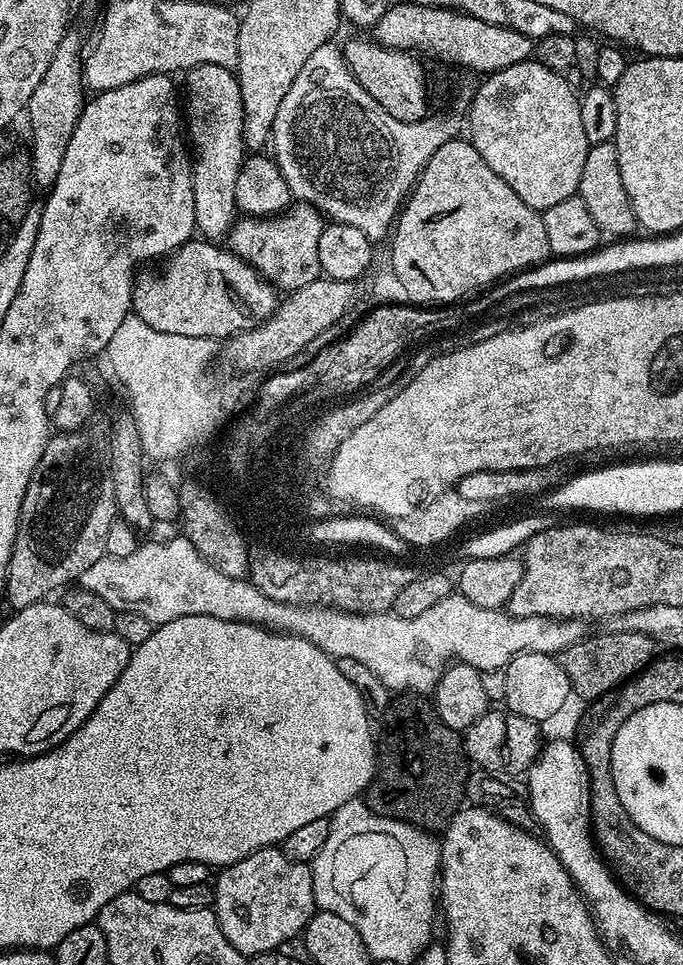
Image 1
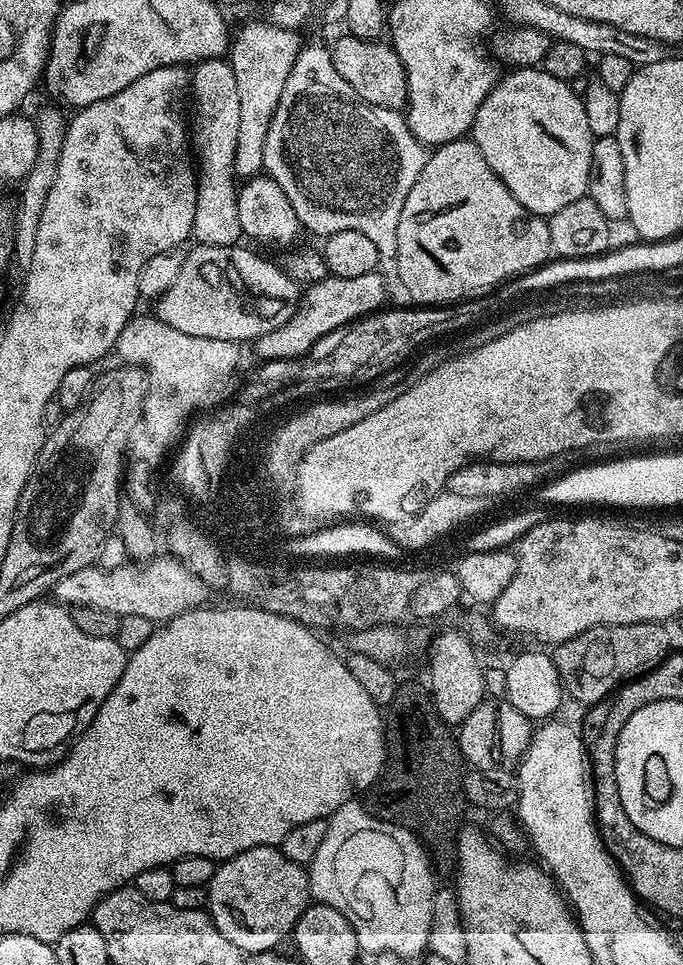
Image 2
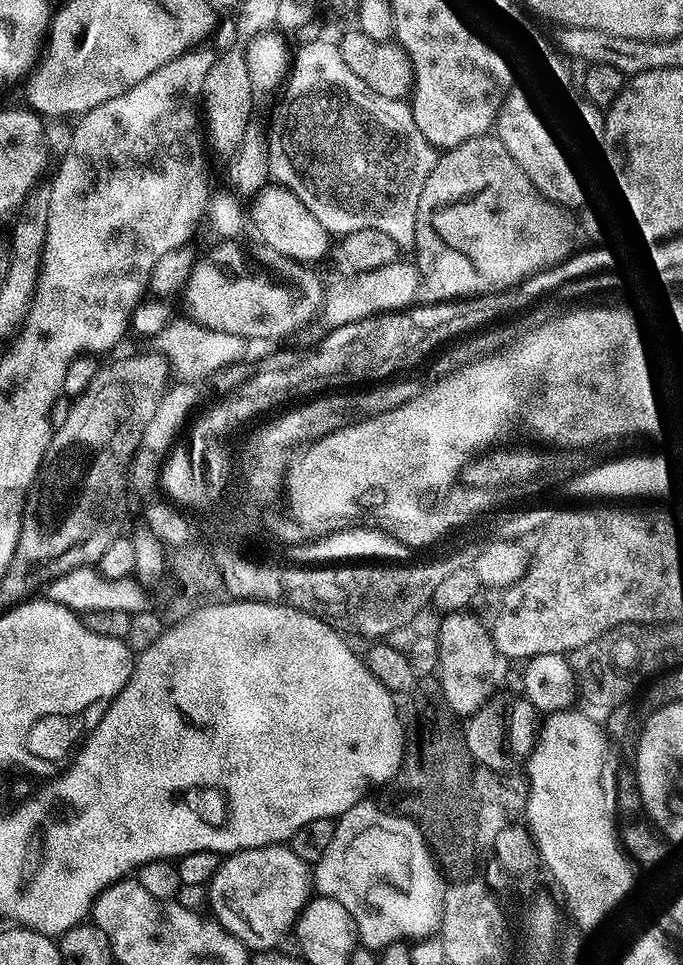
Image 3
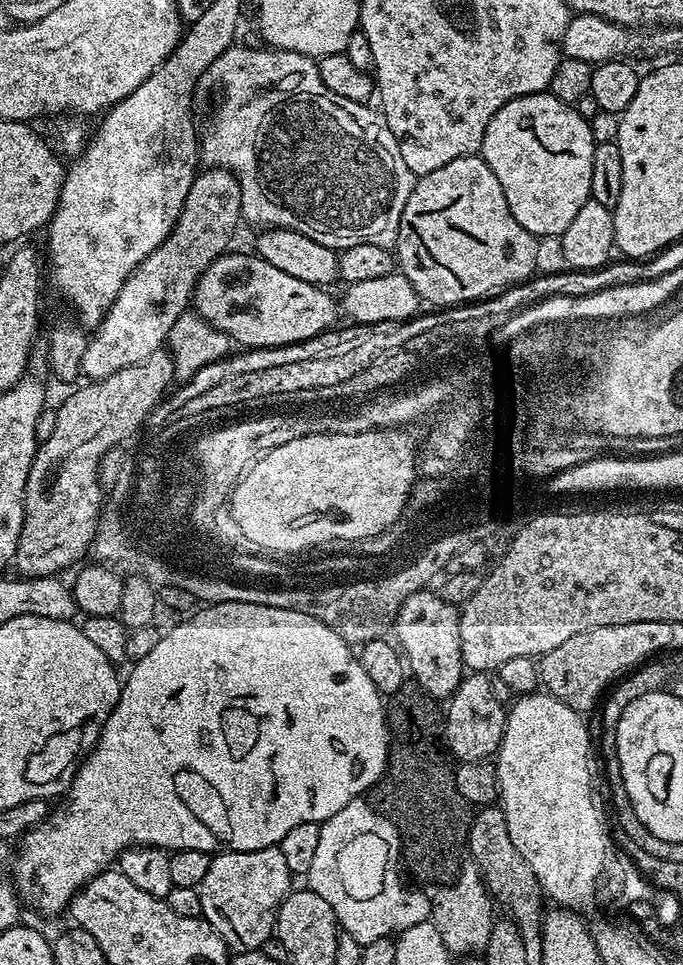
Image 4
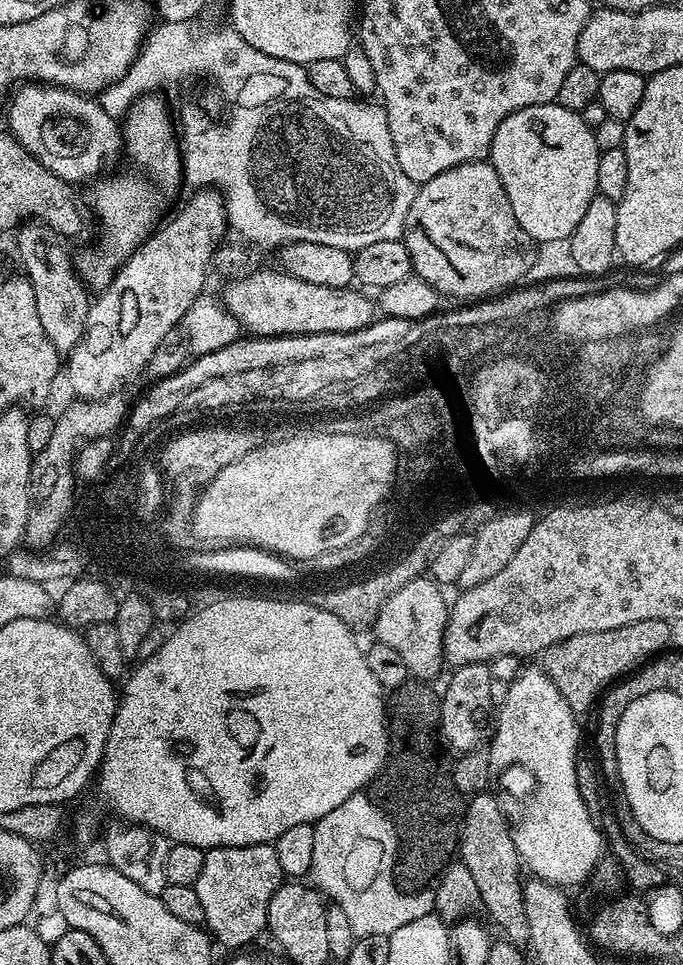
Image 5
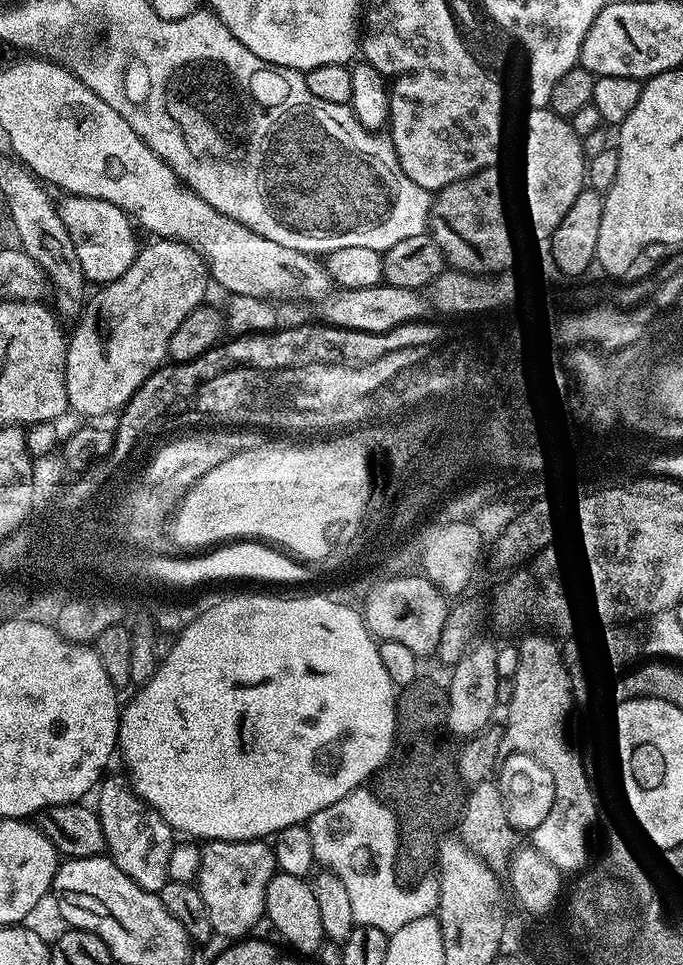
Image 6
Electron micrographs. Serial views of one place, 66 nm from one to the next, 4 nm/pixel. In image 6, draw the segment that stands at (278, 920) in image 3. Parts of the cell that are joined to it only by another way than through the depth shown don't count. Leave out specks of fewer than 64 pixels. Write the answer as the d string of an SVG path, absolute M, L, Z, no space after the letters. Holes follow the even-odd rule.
M210 840L201 847L200 853L202 866L198 887L202 902L206 902L206 911L210 913L213 933L217 937L229 936L227 939L232 942L247 937L254 922L258 922L258 918L265 915L266 886L278 871L271 843L264 840Z

